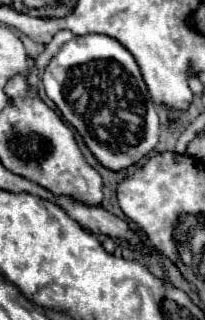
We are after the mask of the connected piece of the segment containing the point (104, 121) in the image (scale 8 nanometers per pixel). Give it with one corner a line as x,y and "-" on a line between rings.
105,34
75,36
45,68
43,86
103,168
123,172
155,150
159,116
135,58
119,40

